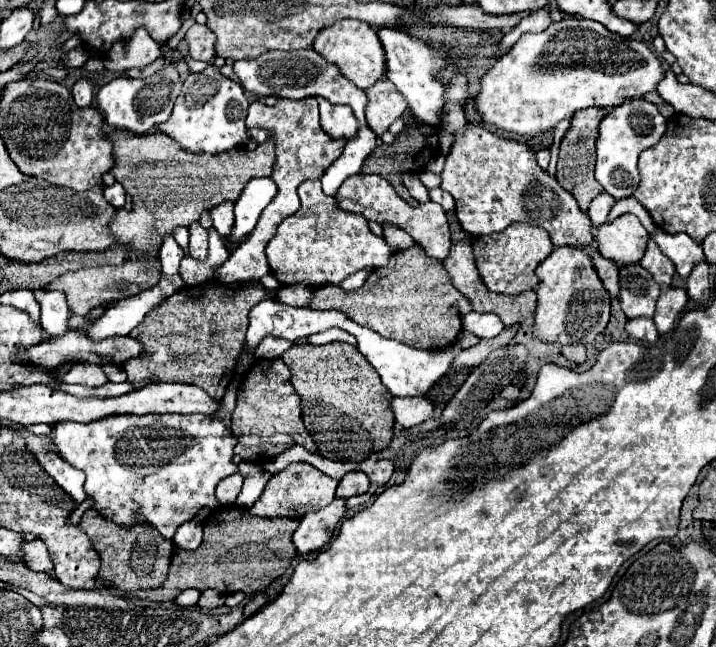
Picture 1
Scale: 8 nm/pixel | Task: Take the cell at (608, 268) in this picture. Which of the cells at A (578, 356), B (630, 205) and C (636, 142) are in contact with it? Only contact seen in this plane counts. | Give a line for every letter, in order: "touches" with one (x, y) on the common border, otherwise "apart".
A: apart
B: apart
C: apart

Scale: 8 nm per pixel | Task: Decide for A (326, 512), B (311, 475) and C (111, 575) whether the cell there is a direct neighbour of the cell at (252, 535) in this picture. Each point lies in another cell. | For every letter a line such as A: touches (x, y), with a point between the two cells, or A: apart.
A: touches (291, 537)
B: touches (271, 517)
C: touches (162, 582)

